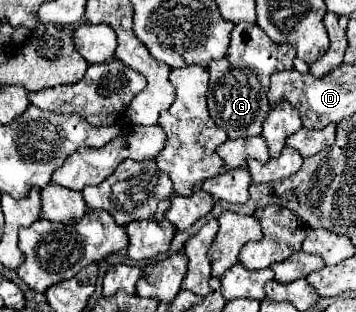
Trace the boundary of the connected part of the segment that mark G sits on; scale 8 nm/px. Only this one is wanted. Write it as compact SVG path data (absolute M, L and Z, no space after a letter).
M238 22L232 30L232 40L228 54L222 60L208 64L208 112L212 120L226 130L230 138L256 136L262 132L262 122L268 112L268 88L270 76L278 70L292 68L296 58L296 48L292 44L276 44L258 24Z

